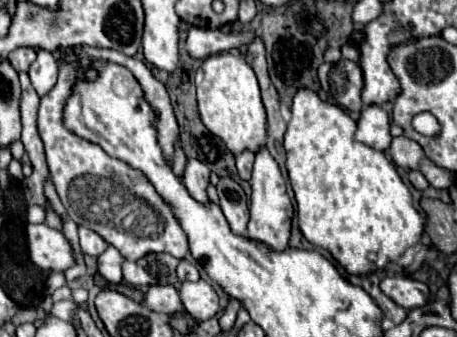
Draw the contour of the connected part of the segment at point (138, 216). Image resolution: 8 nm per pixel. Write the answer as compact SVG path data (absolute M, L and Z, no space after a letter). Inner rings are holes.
M61 64L59 66L59 80L57 80L55 88L41 98L39 112L37 112L37 126L39 126L39 134L43 140L43 148L45 148L49 178L55 184L57 194L59 194L69 218L75 224L91 228L97 234L101 234L105 238L105 242L115 246L125 260L135 262L149 252L167 252L175 258L185 258L185 254L189 250L185 232L181 230L181 226L177 226L177 220L173 218L173 212L169 210L167 202L163 202L161 196L153 190L153 186L149 186L149 182L145 182L145 176L137 174L137 170L133 170L131 166L125 166L125 162L117 162L115 158L109 158L101 150L101 146L85 142L83 138L77 138L73 132L65 130L65 126L61 122L63 106L65 106L65 98L71 94L73 82L77 80L79 74L81 72L77 68L73 68L69 64Z

